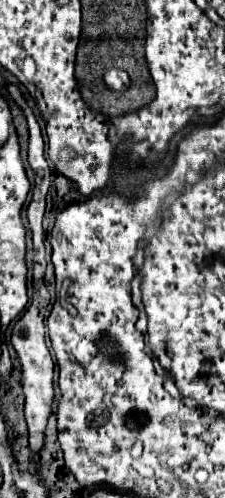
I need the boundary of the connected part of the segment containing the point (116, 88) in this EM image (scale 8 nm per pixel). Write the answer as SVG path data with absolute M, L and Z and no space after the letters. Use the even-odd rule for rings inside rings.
M118 68L107 70L103 76L103 82L105 82L105 86L107 86L109 90L113 90L113 92L125 92L125 90L129 90L129 86L131 86L129 74L127 74L125 70Z

